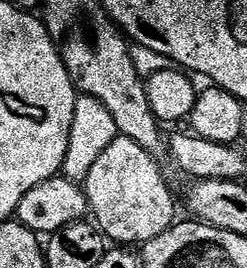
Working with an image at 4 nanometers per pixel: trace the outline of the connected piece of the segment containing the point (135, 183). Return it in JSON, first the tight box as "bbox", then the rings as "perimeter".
{"bbox":[82,135,176,246],"perimeter":[[[117,135],[106,150],[102,150],[102,155],[98,157],[98,162],[90,166],[90,174],[82,182],[84,195],[88,197],[88,206],[95,223],[109,241],[120,246],[143,246],[150,243],[158,234],[162,234],[167,228],[172,227],[176,216],[176,204],[172,201],[172,192],[168,189],[168,184],[164,181],[164,176],[160,173],[161,165],[152,159],[138,142],[130,138]]]}

